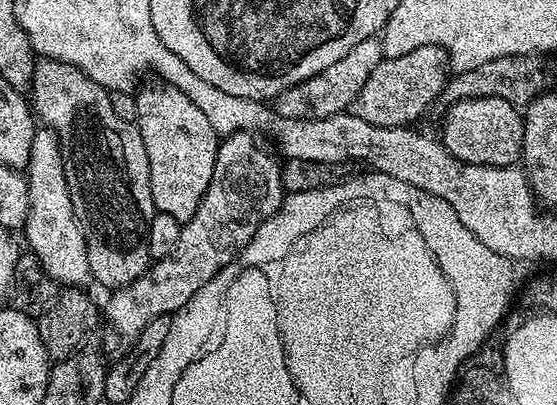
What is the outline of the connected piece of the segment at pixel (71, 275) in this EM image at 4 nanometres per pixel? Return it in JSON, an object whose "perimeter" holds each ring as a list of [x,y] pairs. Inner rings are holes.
{"perimeter":[[[47,126],[37,127],[34,146],[30,146],[30,162],[26,169],[30,190],[30,214],[22,235],[28,239],[31,255],[46,270],[51,280],[60,286],[84,286],[92,280],[86,238],[76,221],[70,202],[70,186],[66,186],[66,170],[60,149],[60,139]]]}

